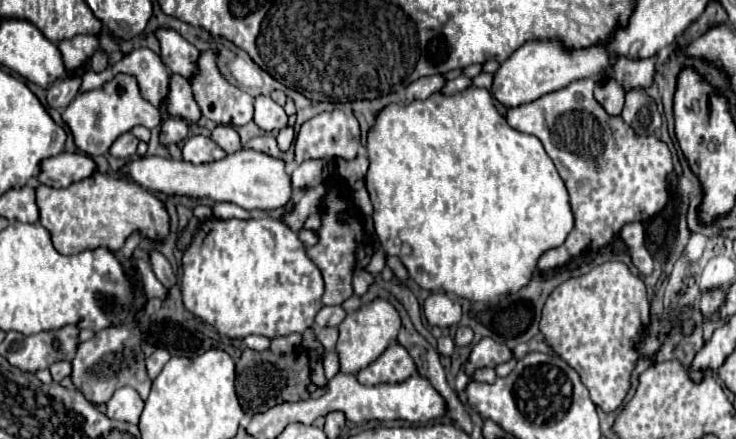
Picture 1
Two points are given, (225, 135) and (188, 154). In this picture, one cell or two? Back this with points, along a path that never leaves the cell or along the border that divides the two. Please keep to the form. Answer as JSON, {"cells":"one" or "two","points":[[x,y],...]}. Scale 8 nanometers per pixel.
{"cells":"two","points":[[209,136],[223,150],[225,150],[226,154]]}

